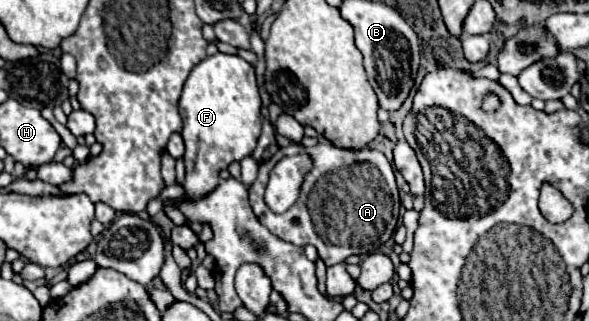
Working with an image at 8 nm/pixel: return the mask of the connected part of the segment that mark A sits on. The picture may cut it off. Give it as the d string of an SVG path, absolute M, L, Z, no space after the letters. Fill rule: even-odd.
M318 142L312 148L304 148L298 144L280 148L270 160L262 162L258 178L250 186L250 206L258 216L258 220L278 238L282 238L284 242L292 242L296 246L306 244L316 246L318 256L324 260L324 264L332 266L344 262L352 254L366 256L378 250L378 246L384 244L396 228L400 198L392 166L382 152L372 148L364 152L352 152L336 148L330 142ZM298 152L306 152L314 160L314 168L308 172L304 180L304 194L300 194L298 202L292 206L290 212L274 214L264 202L264 188L268 182L268 174L282 156Z

